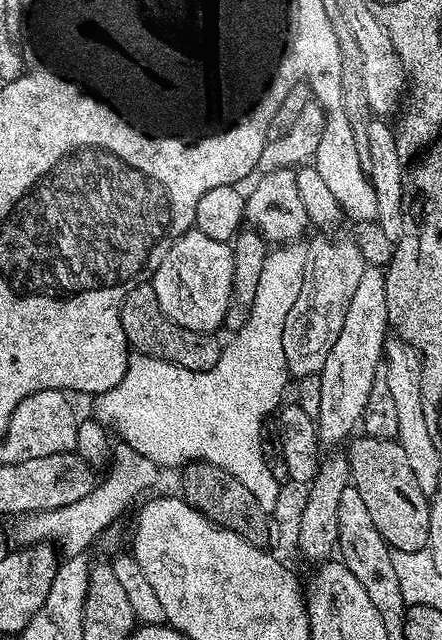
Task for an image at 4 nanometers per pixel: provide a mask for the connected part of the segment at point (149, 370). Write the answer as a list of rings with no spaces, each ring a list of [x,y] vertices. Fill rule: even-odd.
[[[287,243],[268,252],[265,267],[261,267],[257,296],[253,298],[253,311],[245,327],[238,329],[232,336],[235,338],[223,345],[223,354],[209,371],[194,373],[169,363],[161,356],[150,357],[144,353],[128,356],[127,370],[121,383],[94,398],[98,420],[110,426],[117,437],[119,432],[118,440],[122,444],[133,447],[133,451],[141,451],[145,459],[153,459],[153,463],[164,470],[201,460],[229,471],[229,475],[238,479],[252,493],[253,499],[261,503],[268,515],[274,514],[279,505],[279,481],[271,474],[267,457],[263,454],[263,420],[280,408],[289,382],[285,347],[281,347],[281,331],[285,331],[285,318],[301,292],[306,254],[307,247],[303,243]]]

